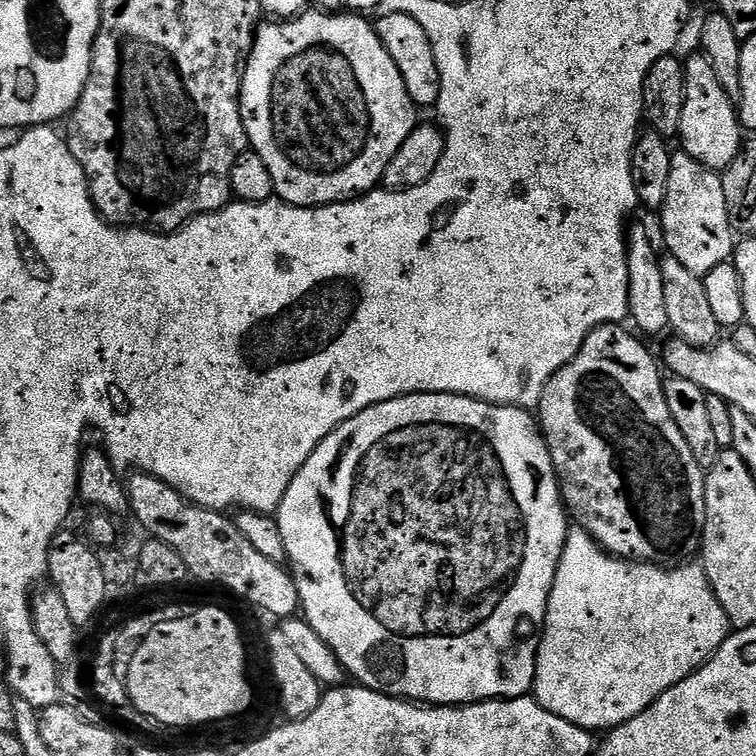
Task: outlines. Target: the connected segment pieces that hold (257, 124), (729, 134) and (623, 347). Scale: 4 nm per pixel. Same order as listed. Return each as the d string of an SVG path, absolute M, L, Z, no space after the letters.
M305 10L291 20L261 23L256 30L256 41L240 87L240 113L251 151L256 152L258 158L266 162L266 166L270 166L270 178L274 178L276 196L286 204L299 208L319 208L321 204L338 204L373 191L383 181L386 166L390 166L394 154L402 150L402 142L410 138L418 123L418 109L412 103L410 94L406 94L406 82L402 82L402 74L398 74L398 66L394 66L394 58L386 54L386 46L382 46L382 38L378 38L373 21L363 20L360 16L363 15L349 14L344 10Z
M702 54L683 61L686 74L686 106L682 106L679 147L702 166L720 174L734 162L742 147L742 121L733 97L722 90L722 82L714 74L714 66Z
M600 324L596 329L588 335L586 342L582 342L582 350L578 350L578 354L574 354L574 358L566 366L562 366L562 370L558 370L558 374L554 374L554 378L550 378L550 382L546 382L546 390L542 394L540 399L540 406L538 409L538 423L540 431L544 434L544 441L546 446L550 450L550 458L552 459L552 465L556 471L556 480L560 484L560 499L564 501L565 509L574 521L575 527L581 528L589 532L593 538L600 543L601 549L607 552L609 556L613 558L619 558L621 560L635 560L641 564L658 564L661 566L671 565L673 562L688 562L693 559L692 556L701 551L702 548L702 533L704 530L704 523L706 522L706 490L704 489L704 478L706 475L705 469L698 466L698 462L694 462L694 453L690 451L690 446L686 442L686 438L682 438L682 430L678 430L678 425L674 422L674 417L670 415L670 406L666 406L666 394L664 393L665 377L660 376L662 373L661 365L652 357L652 352L643 344L645 341L641 339L639 335L631 336L630 333L624 329L624 326L620 324Z

